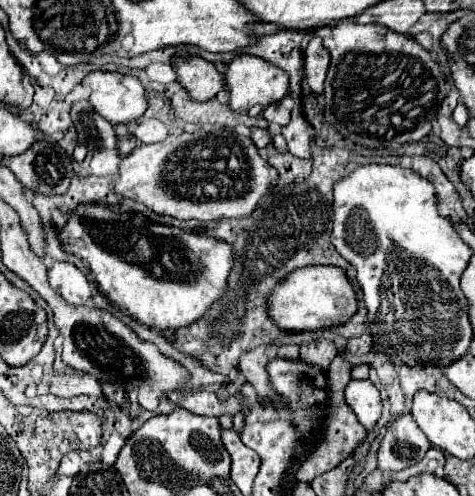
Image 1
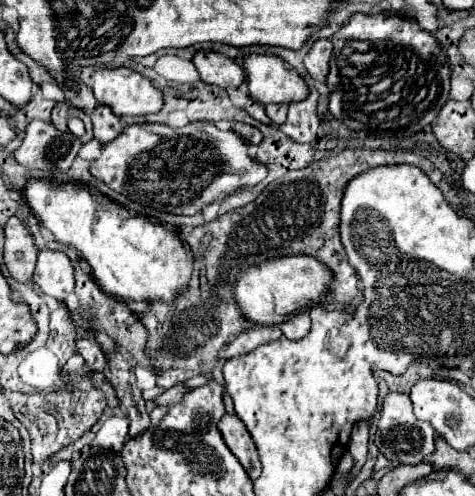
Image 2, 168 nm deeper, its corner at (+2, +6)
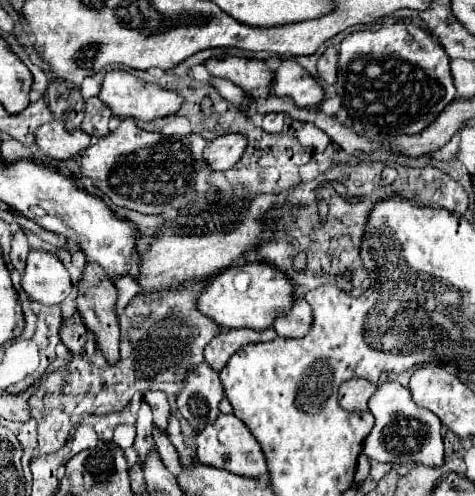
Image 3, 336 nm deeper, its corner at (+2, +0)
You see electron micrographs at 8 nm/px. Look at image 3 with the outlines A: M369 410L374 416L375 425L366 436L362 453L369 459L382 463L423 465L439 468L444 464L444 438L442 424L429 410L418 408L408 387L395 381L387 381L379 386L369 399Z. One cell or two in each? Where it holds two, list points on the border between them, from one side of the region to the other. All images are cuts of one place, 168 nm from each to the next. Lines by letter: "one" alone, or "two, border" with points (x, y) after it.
A: one

